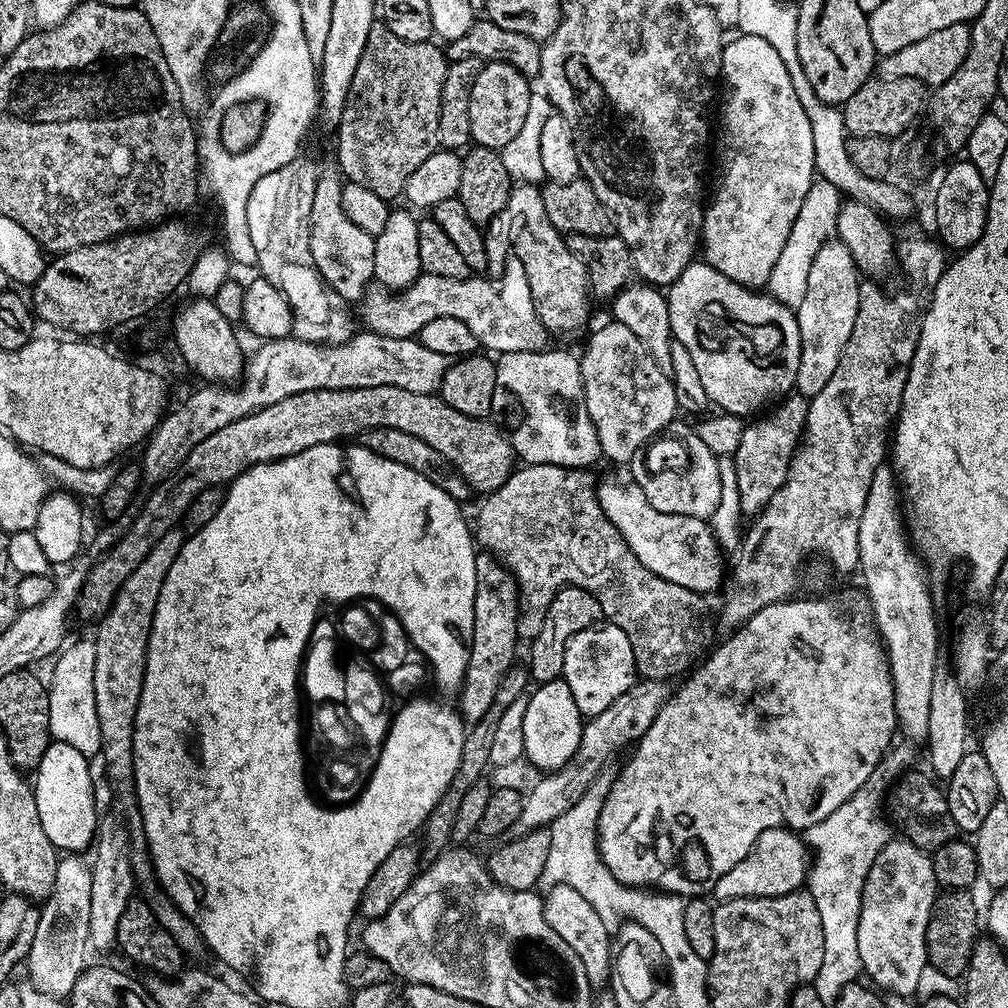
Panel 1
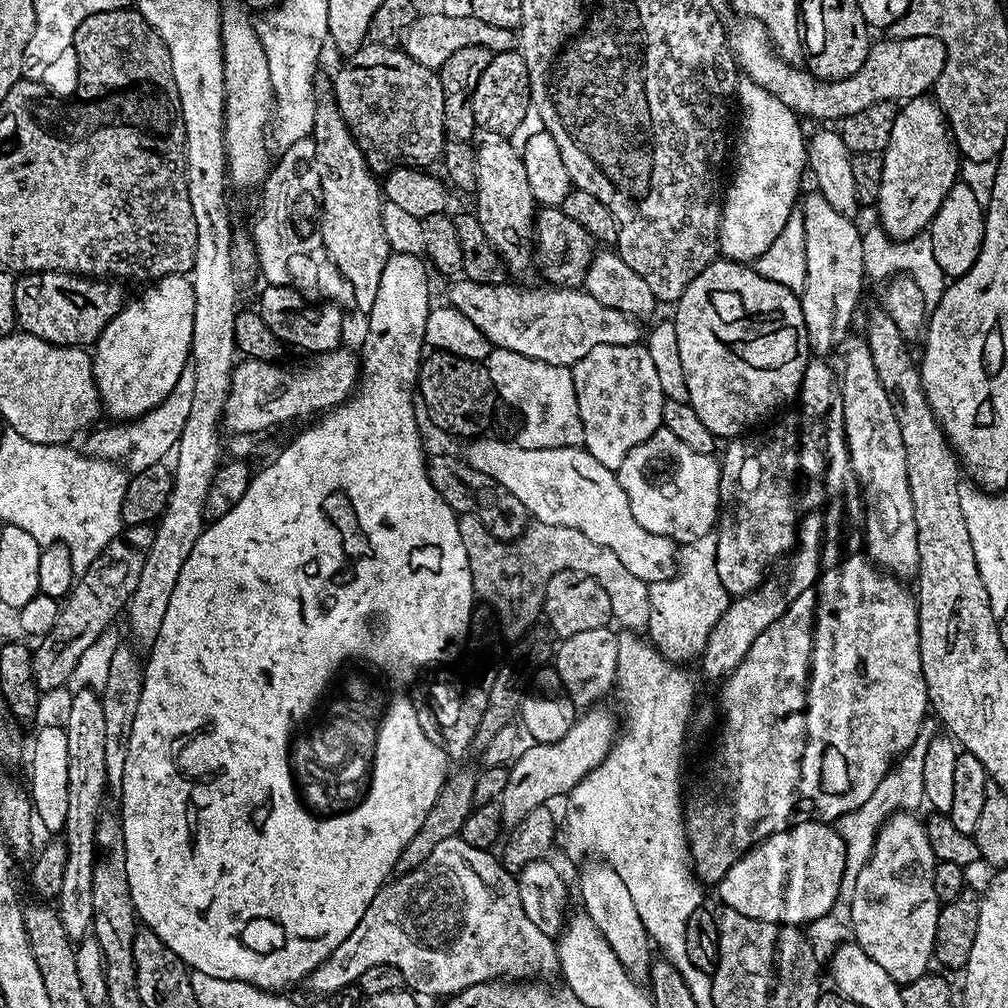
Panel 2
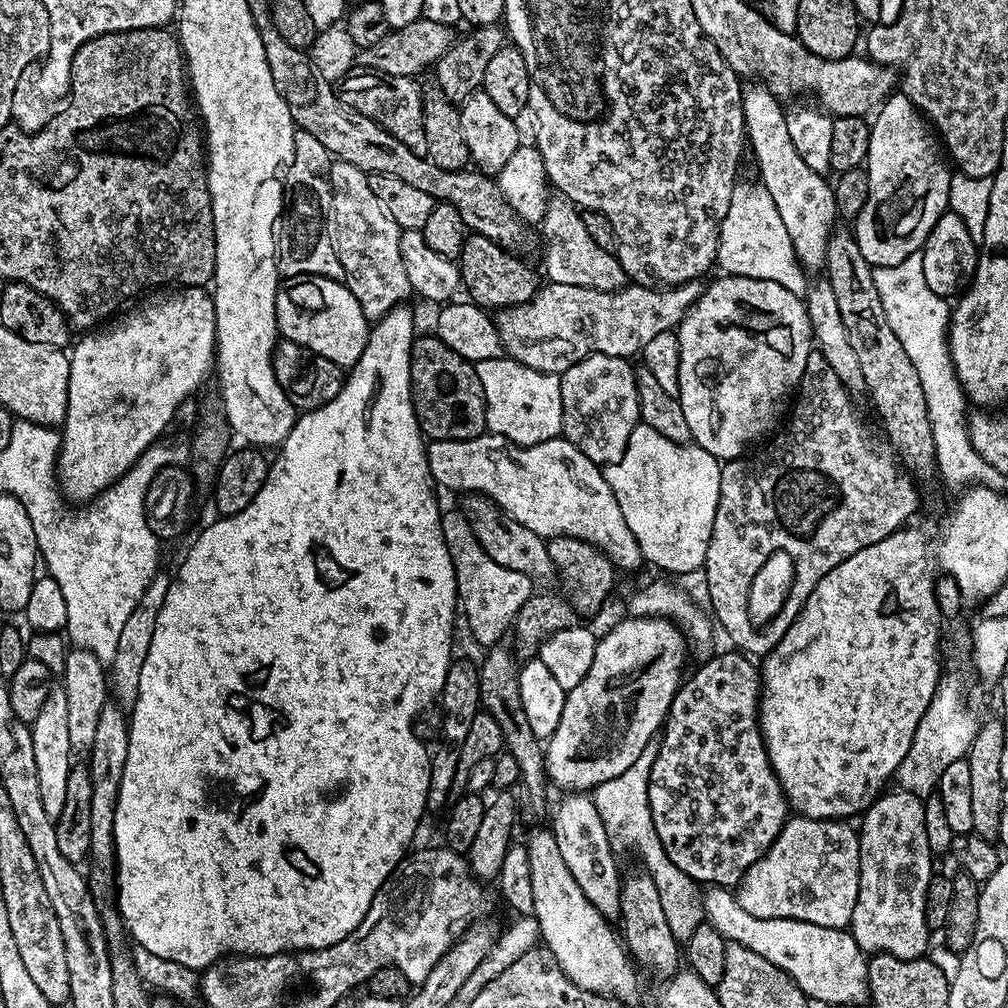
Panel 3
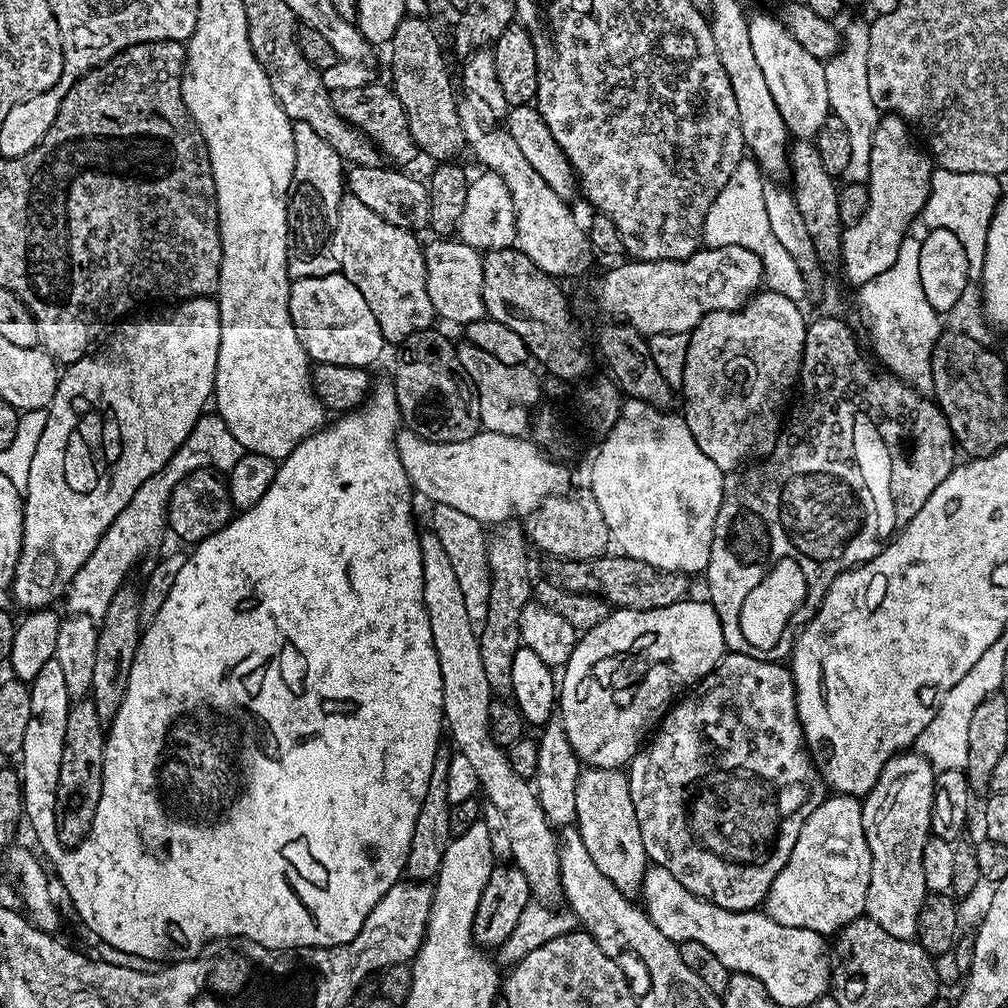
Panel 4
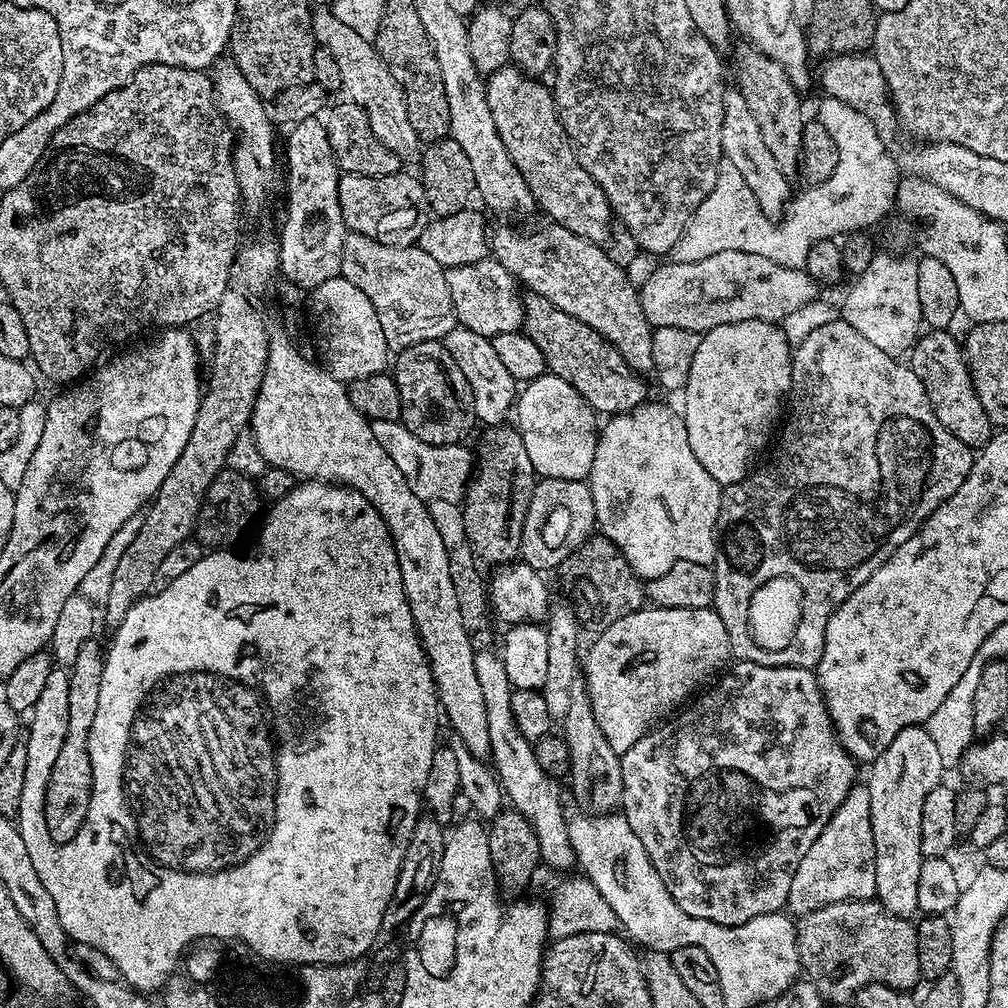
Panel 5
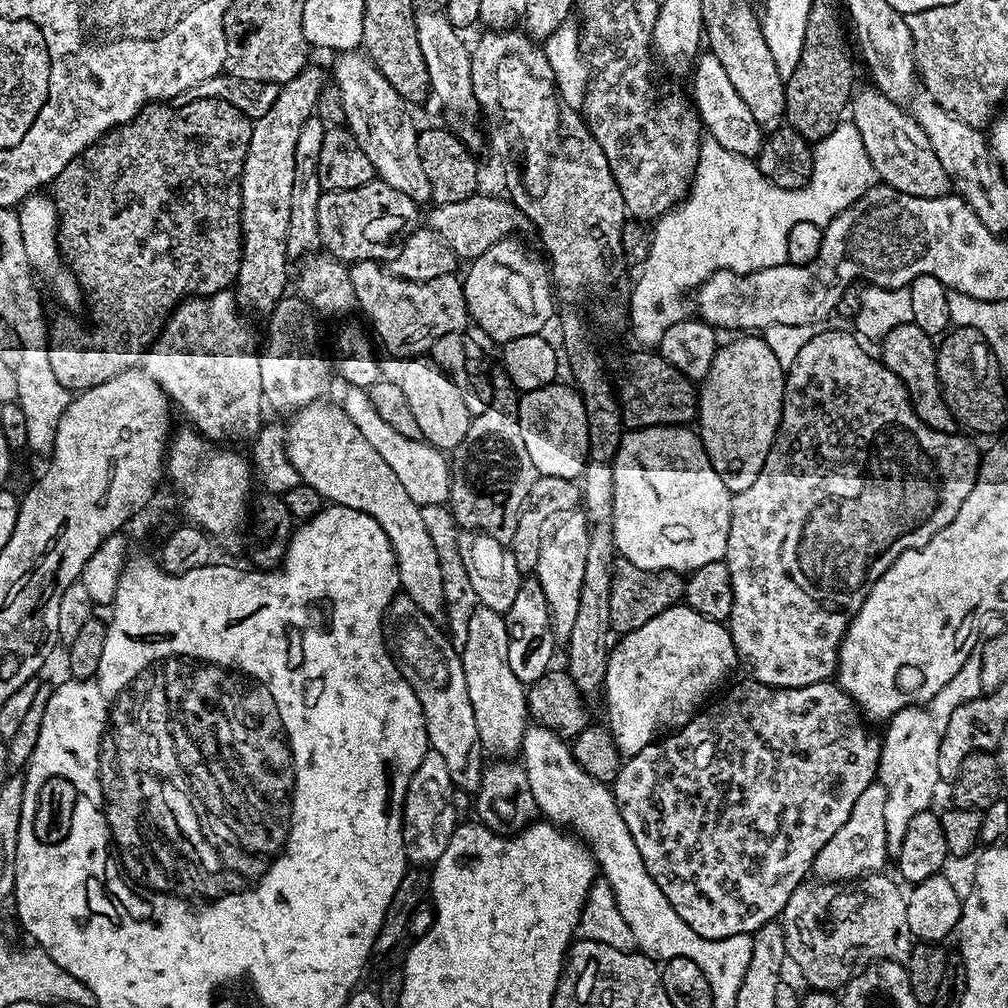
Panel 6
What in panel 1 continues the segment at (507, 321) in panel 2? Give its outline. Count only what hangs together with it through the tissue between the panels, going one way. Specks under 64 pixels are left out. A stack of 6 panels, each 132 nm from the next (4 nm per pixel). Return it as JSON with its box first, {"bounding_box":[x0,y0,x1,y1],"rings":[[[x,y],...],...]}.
{"bounding_box":[358,274,546,354],"rings":[[[422,274],[409,288],[393,294],[389,289],[372,286],[363,293],[358,307],[364,315],[363,327],[380,336],[402,338],[415,337],[434,318],[458,318],[466,322],[466,327],[478,338],[480,348],[492,354],[506,352],[545,351],[546,332],[539,323],[527,324],[522,317],[500,297],[500,292],[491,284],[491,279],[473,274],[466,280],[458,278],[438,278],[438,274]]]}

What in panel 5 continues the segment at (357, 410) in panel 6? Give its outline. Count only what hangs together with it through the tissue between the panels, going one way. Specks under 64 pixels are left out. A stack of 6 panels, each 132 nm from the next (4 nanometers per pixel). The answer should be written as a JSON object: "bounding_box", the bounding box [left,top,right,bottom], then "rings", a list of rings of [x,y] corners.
{"bounding_box":[371,420,474,502],"rings":[[[400,420],[371,421],[374,438],[382,445],[382,450],[390,454],[394,466],[402,470],[402,478],[410,482],[410,490],[418,494],[423,500],[445,500],[446,502],[460,502],[468,490],[468,481],[474,475],[474,456],[471,451],[464,449],[463,443],[431,444],[422,442]]]}

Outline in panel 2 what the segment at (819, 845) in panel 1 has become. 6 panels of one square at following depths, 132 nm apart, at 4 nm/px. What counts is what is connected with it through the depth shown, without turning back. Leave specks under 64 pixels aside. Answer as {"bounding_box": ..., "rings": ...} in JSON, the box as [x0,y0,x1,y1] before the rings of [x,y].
{"bounding_box":[806,718,937,957],"rings":[[[926,718],[918,730],[918,738],[914,738],[911,746],[898,757],[893,763],[892,769],[884,775],[882,782],[878,782],[878,790],[874,790],[874,794],[870,794],[870,798],[866,798],[866,802],[862,802],[862,806],[858,806],[858,810],[848,812],[835,821],[834,827],[842,838],[846,850],[846,866],[842,874],[840,893],[834,906],[830,906],[830,910],[826,914],[822,914],[822,918],[812,921],[806,928],[806,935],[811,943],[812,951],[816,953],[817,957],[831,957],[832,953],[852,936],[850,906],[854,898],[854,882],[858,882],[858,874],[862,874],[862,866],[866,866],[866,862],[874,850],[874,842],[878,838],[882,825],[895,812],[912,812],[919,804],[925,803],[922,765],[926,759],[926,750],[937,734],[937,721]]]}

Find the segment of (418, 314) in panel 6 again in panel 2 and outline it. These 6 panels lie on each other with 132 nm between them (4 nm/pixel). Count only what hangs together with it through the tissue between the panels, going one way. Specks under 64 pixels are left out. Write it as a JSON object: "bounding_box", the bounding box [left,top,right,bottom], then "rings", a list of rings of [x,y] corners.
{"bounding_box":[310,74,390,314],"rings":[[[317,74],[312,79],[312,92],[316,96],[316,109],[310,138],[316,147],[320,179],[322,242],[341,278],[350,282],[351,303],[356,303],[361,313],[367,314],[374,306],[374,298],[378,298],[378,282],[382,282],[382,270],[386,270],[390,255],[380,218],[382,184],[372,177],[357,137],[353,136],[352,129],[342,118],[333,81],[327,75]]]}

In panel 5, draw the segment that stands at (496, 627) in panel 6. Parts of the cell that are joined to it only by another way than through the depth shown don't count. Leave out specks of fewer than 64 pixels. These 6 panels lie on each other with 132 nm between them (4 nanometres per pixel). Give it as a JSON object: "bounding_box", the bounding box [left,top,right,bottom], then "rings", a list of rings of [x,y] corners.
{"bounding_box":[474,651,577,868],"rings":[[[477,651],[474,668],[478,670],[478,682],[482,685],[482,698],[486,701],[486,720],[490,726],[491,757],[500,778],[507,803],[521,812],[534,826],[538,834],[540,859],[552,868],[568,868],[577,863],[576,851],[570,842],[568,816],[564,804],[560,801],[560,788],[555,779],[538,766],[538,758],[533,741],[527,740],[514,722],[514,710],[510,710],[510,698],[513,686],[506,678],[506,666],[503,655],[492,652]]]}

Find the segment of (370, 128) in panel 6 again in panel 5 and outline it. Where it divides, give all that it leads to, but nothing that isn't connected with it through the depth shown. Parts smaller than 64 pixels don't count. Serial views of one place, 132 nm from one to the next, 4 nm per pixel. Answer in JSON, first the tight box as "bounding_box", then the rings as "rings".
{"bounding_box":[312,8,422,158],"rings":[[[316,8],[312,13],[312,33],[316,39],[317,45],[326,50],[330,50],[330,54],[334,54],[334,58],[338,61],[338,70],[342,70],[342,82],[344,83],[343,91],[349,92],[351,103],[360,104],[370,118],[370,126],[374,130],[374,134],[387,148],[396,153],[401,158],[407,156],[415,157],[418,149],[421,147],[422,141],[416,135],[414,126],[410,126],[408,115],[406,114],[406,98],[402,94],[400,84],[394,78],[394,74],[390,74],[390,70],[384,65],[384,59],[376,50],[376,45],[371,40],[361,38],[359,34],[354,34],[354,30],[350,30],[350,26],[346,26],[346,22],[340,22],[338,18],[327,8]]]}

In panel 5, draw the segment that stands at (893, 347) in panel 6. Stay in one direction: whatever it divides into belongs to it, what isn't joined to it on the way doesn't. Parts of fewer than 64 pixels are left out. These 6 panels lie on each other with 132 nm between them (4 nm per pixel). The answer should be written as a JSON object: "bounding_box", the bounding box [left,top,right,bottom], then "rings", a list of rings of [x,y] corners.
{"bounding_box":[910,330,994,450],"rings":[[[948,330],[925,331],[910,351],[910,366],[924,383],[938,422],[942,422],[942,426],[946,426],[946,430],[950,430],[950,434],[954,434],[958,442],[976,450],[992,439],[994,429],[986,418],[986,410],[982,410],[982,402],[978,402],[978,394],[968,373],[968,363],[964,360],[961,341],[955,340],[950,333]]]}

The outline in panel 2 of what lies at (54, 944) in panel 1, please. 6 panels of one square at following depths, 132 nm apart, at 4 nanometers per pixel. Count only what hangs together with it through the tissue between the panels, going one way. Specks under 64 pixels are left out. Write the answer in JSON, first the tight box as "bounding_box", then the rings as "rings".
{"bounding_box":[58,689,108,942],"rings":[[[93,689],[73,691],[68,704],[68,721],[62,724],[67,741],[67,789],[69,812],[66,814],[63,839],[68,846],[66,872],[62,874],[62,890],[58,897],[60,921],[69,940],[76,942],[89,935],[92,927],[92,871],[98,859],[96,823],[102,811],[100,803],[108,788],[105,763],[105,715],[102,700]]]}

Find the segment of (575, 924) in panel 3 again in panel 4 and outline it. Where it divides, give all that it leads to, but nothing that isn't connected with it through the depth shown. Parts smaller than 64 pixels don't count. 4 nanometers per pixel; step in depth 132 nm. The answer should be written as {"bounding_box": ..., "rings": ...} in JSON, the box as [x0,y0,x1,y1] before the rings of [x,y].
{"bounding_box":[420,530,560,902],"rings":[[[430,530],[420,538],[422,582],[424,583],[424,609],[430,618],[430,634],[434,638],[434,650],[438,654],[438,666],[442,670],[442,698],[444,699],[444,723],[446,732],[452,735],[455,751],[466,756],[479,782],[479,791],[487,803],[498,806],[506,818],[510,834],[511,863],[526,874],[533,897],[545,902],[559,901],[560,863],[558,862],[558,838],[540,805],[540,797],[526,778],[518,778],[508,761],[505,749],[494,742],[490,734],[490,702],[494,693],[482,667],[482,654],[477,632],[470,626],[466,614],[466,602],[458,587],[458,577],[442,542]]]}

